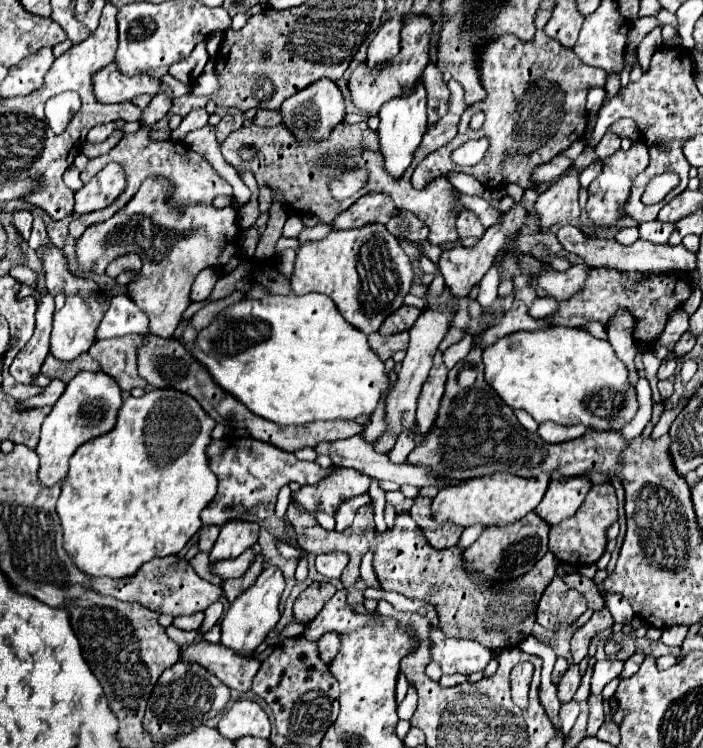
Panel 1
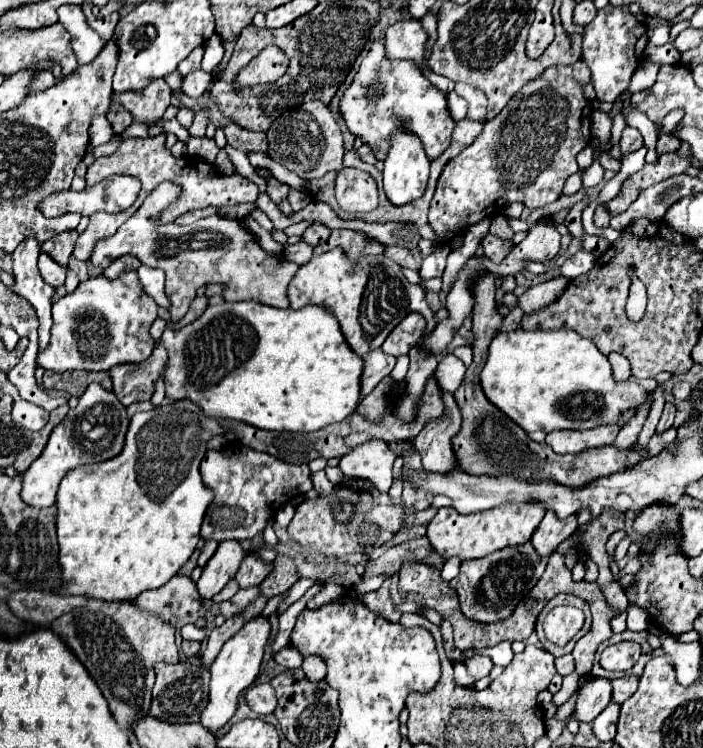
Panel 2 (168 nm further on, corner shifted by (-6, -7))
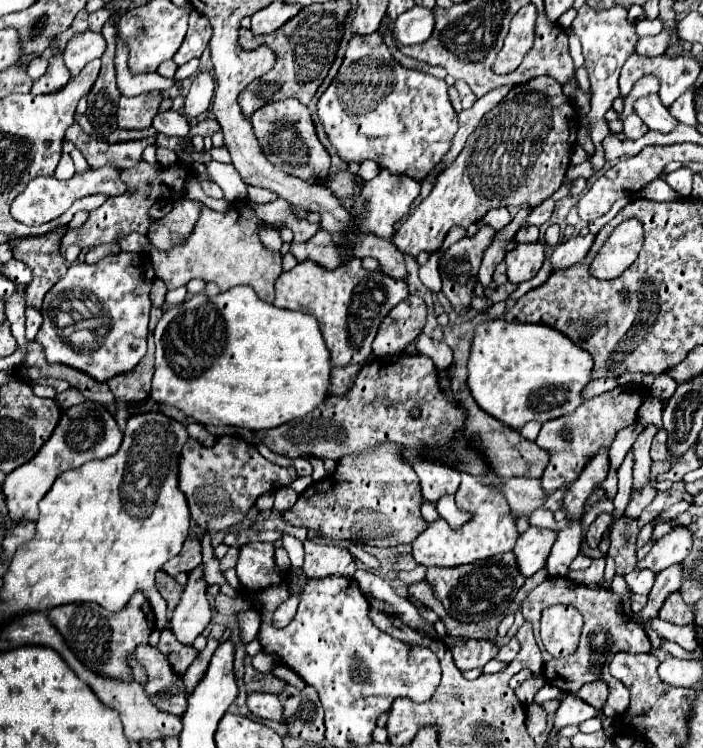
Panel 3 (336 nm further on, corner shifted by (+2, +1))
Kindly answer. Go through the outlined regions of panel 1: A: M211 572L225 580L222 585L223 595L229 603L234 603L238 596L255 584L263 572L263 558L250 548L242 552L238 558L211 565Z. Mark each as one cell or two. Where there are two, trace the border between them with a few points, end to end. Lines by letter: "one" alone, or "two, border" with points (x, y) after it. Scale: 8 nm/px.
A: two, border (256, 555), (247, 570), (240, 577), (228, 578), (225, 581)

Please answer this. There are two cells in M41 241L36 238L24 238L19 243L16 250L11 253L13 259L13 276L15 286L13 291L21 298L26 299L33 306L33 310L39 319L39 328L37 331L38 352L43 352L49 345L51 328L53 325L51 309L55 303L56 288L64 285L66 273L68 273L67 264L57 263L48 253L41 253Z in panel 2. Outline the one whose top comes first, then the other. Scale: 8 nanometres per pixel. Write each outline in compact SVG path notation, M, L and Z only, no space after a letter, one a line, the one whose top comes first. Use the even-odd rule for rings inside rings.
M24 238L23 242L19 243L16 250L11 253L13 259L13 276L15 280L15 286L13 291L21 298L26 299L33 306L33 310L39 319L39 328L37 331L38 339L38 352L43 352L49 345L49 339L51 336L51 328L53 325L51 309L53 303L55 303L56 288L51 287L45 283L44 279L41 279L40 270L38 270L37 262L40 255L41 241L36 238Z
M40 253L37 262L38 270L40 270L41 279L51 287L61 287L64 285L66 273L68 273L67 264L61 265L57 263L48 253Z

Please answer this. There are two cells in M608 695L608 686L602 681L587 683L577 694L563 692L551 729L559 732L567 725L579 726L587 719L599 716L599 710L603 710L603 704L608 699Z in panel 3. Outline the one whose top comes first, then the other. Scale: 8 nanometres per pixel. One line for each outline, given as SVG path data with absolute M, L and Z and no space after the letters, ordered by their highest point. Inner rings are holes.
M591 681L577 692L580 700L597 710L603 710L603 704L608 699L608 695L608 686L602 681Z
M563 692L561 696L559 706L555 711L554 724L551 728L554 732L559 732L567 725L576 724L579 726L587 719L599 716L599 710L584 703L577 694Z

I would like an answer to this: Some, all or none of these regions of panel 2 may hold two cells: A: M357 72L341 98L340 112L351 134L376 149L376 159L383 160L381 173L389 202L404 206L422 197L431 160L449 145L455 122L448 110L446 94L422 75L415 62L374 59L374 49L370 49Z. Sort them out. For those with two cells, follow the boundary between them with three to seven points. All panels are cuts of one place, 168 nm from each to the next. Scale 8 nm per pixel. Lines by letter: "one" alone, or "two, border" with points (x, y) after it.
A: two, border (384, 159), (390, 134), (397, 128), (414, 133), (423, 145), (424, 153), (431, 159)

